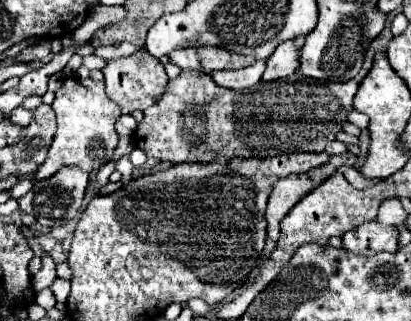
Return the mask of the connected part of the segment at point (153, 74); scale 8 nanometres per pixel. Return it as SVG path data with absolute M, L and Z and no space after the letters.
M138 52L128 58L110 60L102 72L104 72L106 94L112 102L116 102L120 106L122 114L130 114L132 110L146 110L148 106L152 106L162 96L166 82L168 82L164 66L148 52Z

